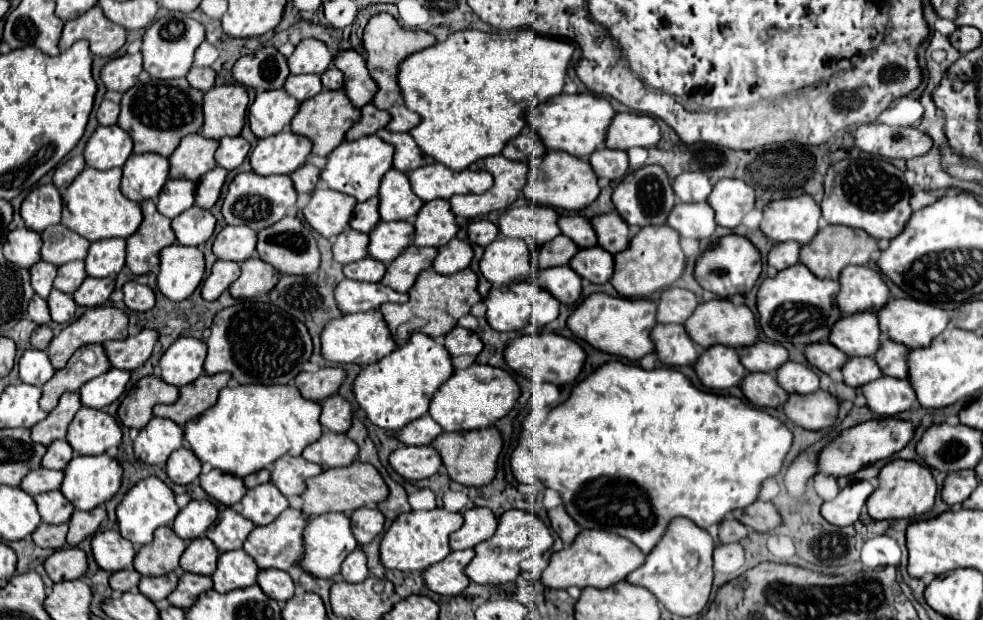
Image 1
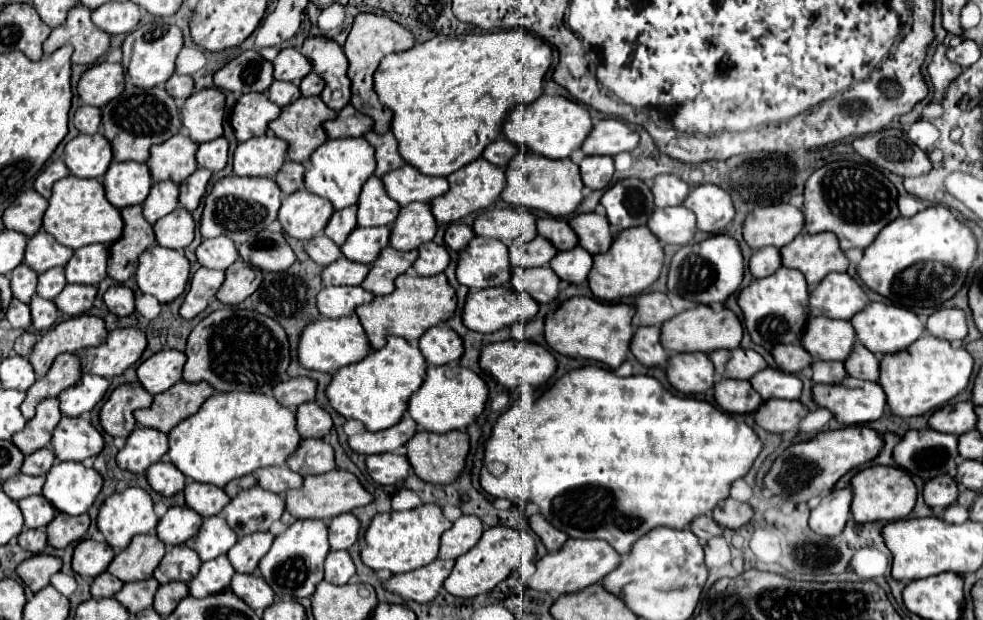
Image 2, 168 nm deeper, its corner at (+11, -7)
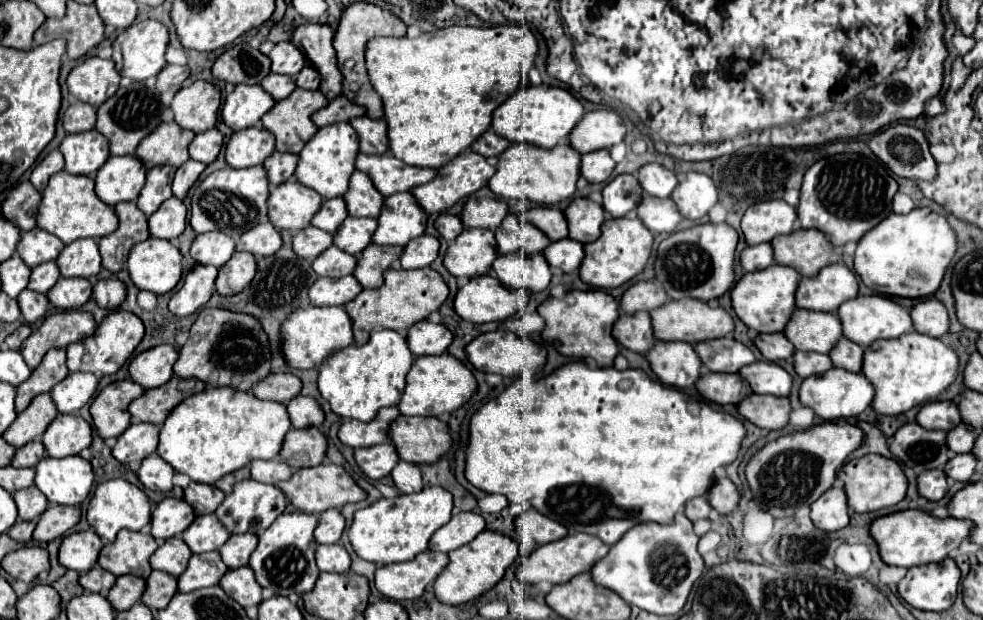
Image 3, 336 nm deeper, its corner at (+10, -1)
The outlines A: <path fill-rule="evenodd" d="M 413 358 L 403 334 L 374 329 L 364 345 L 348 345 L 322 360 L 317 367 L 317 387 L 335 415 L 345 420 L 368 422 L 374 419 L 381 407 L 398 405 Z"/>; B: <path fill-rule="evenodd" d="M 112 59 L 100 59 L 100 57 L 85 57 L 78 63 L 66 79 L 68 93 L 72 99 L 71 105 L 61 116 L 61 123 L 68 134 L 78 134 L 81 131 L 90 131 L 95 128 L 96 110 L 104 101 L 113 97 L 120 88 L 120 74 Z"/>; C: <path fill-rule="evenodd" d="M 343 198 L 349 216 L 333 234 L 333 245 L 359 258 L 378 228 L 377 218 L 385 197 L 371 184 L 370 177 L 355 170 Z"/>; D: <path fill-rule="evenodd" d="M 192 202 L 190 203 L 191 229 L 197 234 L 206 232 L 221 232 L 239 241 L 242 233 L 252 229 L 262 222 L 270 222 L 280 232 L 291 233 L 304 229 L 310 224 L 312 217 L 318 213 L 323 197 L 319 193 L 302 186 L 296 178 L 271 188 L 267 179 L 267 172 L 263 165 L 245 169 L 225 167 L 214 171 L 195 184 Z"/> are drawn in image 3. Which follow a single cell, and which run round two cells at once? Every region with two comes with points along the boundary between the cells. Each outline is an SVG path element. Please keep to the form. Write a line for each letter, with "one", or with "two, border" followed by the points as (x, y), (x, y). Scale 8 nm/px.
A: one
B: two, border (72, 101), (79, 100), (96, 108)
C: two, border (349, 216), (372, 216), (376, 218)
D: two, border (270, 187), (265, 200), (269, 221)

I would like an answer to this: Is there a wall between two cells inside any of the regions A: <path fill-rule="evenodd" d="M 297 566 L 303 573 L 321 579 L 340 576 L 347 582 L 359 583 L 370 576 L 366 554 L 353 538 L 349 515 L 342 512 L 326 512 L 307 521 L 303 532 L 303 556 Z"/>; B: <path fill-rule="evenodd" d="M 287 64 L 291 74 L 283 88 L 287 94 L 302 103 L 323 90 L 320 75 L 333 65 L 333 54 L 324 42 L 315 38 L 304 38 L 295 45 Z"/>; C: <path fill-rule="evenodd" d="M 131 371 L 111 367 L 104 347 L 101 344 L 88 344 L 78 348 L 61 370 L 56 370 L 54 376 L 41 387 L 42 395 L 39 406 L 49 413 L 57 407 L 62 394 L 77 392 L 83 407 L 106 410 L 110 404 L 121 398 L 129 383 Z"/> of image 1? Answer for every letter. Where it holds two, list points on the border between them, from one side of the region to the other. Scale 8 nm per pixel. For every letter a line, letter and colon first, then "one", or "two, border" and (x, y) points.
A: two, border (358, 548), (356, 547), (342, 561), (340, 564), (340, 575)
B: two, border (291, 73), (317, 73), (319, 75)
C: two, border (110, 366), (105, 372), (88, 379), (76, 391)

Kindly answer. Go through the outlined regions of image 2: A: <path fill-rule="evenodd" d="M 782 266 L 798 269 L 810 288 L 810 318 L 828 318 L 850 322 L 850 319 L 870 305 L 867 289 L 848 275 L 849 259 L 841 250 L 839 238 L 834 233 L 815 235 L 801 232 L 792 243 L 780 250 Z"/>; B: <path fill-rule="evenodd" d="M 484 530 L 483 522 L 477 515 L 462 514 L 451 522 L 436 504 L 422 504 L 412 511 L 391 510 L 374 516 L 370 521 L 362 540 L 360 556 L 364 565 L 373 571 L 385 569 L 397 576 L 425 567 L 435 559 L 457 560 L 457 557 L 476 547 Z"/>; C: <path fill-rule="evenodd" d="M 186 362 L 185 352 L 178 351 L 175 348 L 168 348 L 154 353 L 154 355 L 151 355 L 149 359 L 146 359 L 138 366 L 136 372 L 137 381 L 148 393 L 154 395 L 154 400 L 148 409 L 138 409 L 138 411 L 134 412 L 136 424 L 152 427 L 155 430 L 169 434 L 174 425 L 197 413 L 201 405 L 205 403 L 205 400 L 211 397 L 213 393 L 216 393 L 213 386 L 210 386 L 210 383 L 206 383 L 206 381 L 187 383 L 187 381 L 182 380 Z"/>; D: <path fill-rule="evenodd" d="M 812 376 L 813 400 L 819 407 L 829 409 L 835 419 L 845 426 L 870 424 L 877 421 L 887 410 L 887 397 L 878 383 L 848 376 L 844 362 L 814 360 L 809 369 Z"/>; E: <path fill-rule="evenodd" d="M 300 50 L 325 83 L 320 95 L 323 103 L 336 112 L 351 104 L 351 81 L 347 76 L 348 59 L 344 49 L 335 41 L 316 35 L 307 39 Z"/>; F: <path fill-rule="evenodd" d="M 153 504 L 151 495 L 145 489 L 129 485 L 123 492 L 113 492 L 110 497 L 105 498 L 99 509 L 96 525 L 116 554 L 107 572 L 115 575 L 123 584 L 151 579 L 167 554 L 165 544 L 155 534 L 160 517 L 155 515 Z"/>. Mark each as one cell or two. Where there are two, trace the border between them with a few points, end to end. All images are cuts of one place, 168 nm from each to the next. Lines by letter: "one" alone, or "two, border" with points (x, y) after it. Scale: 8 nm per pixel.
A: two, border (845, 272), (829, 272), (810, 290)
B: two, border (452, 522), (440, 537), (438, 558)
C: two, border (181, 380), (175, 382), (167, 390), (154, 395)
D: two, border (848, 377), (841, 382), (831, 385), (823, 383), (814, 384)
E: one
F: two, border (154, 533), (137, 534), (127, 547), (116, 554)

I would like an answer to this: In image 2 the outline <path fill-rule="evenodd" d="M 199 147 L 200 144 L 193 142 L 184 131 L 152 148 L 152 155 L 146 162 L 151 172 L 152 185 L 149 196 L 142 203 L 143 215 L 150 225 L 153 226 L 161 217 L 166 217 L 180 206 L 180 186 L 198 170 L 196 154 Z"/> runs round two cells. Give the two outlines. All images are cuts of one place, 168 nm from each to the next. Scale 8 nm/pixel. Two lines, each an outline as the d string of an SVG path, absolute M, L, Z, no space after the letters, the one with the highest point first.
M185 131L154 146L146 162L152 182L170 181L178 186L184 184L198 170L196 154L199 147L200 144L193 142Z
M170 181L152 182L149 196L142 203L145 220L153 226L180 206L180 186Z

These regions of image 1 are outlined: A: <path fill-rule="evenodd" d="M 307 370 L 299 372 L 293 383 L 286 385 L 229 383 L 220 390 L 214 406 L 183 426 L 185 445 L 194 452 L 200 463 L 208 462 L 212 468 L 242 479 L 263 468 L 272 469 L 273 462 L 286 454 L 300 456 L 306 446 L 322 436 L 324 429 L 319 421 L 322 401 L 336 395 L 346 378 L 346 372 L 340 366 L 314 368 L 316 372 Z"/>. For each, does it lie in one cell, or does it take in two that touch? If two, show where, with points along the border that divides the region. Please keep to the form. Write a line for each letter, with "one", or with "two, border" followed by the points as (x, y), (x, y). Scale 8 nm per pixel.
A: two, border (293, 382), (293, 385), (306, 399), (320, 403)

